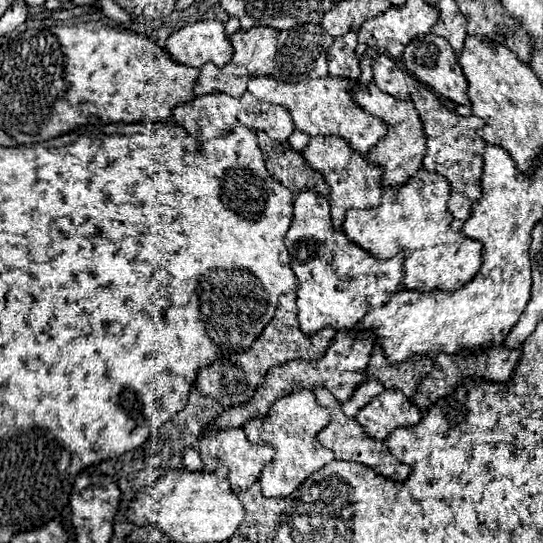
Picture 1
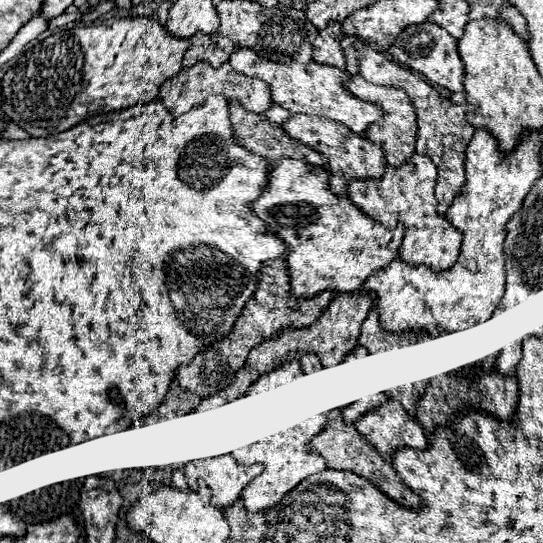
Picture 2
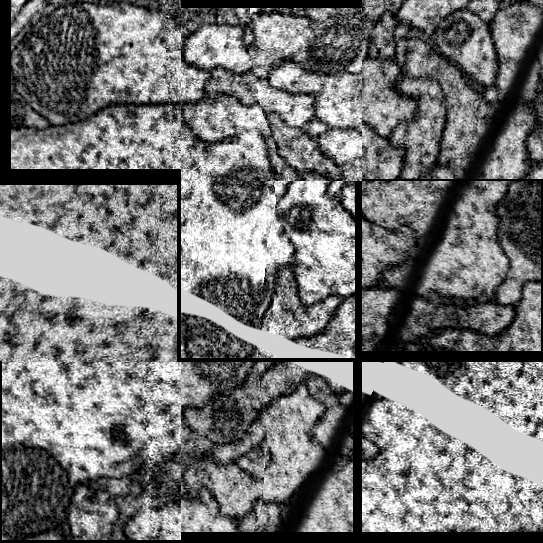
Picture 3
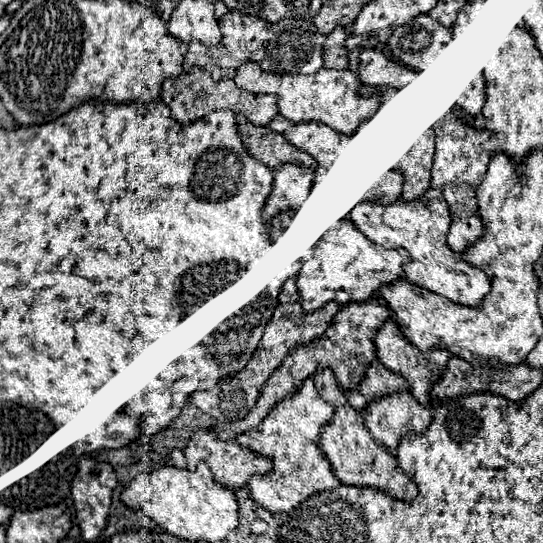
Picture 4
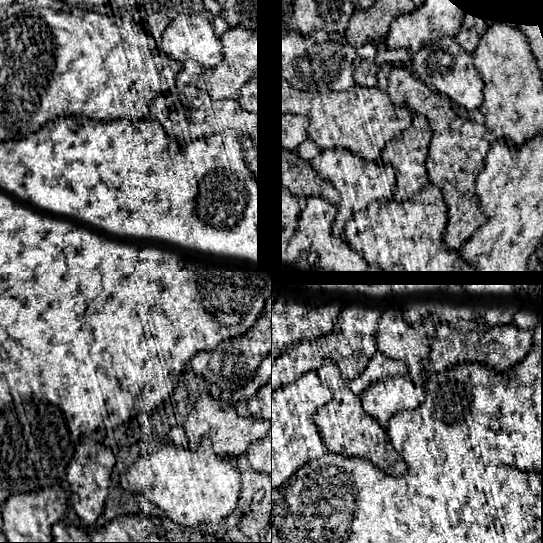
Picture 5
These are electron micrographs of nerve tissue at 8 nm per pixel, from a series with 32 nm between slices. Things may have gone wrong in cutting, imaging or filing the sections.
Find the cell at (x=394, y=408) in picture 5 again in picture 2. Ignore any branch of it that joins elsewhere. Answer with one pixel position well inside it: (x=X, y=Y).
(x=384, y=431)

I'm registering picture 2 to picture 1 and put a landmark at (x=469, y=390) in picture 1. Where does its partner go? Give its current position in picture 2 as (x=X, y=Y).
(x=478, y=431)

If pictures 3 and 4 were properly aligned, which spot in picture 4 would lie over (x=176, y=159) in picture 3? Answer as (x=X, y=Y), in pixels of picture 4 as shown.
(x=137, y=169)

